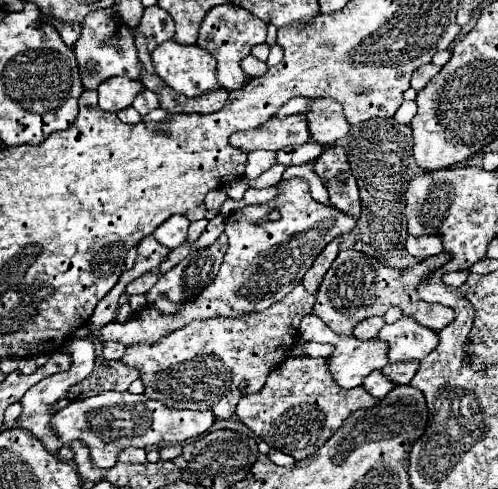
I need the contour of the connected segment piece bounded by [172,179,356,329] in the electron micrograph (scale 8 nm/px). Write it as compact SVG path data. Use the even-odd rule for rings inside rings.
M304 179L280 181L278 187L282 189L282 193L278 197L274 197L272 201L262 203L262 205L248 205L226 217L224 233L228 235L228 251L224 255L220 271L218 271L214 283L200 293L200 299L194 299L192 303L182 305L182 309L176 315L172 315L174 329L180 329L194 319L208 319L208 317L216 317L216 315L218 317L236 317L236 315L242 315L248 311L264 311L268 305L284 299L296 285L300 285L304 273L312 267L314 259L334 237L350 233L356 227L356 217L352 217L332 205L316 203L308 195L308 185L304 183ZM272 209L278 209L282 215L274 223L266 219L268 211L272 211Z

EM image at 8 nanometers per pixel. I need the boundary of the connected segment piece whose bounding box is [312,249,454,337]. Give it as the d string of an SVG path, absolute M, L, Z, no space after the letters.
M356 249L340 251L336 261L324 275L324 281L316 293L316 303L314 303L312 313L318 315L336 335L350 337L352 329L358 321L372 317L372 315L384 315L390 305L400 305L404 315L410 315L418 323L424 323L426 327L440 331L454 319L452 307L422 301L416 293L416 283L420 283L420 277L426 277L426 275L434 273L434 269L442 267L450 257L452 257L452 253L440 253L436 257L422 259L420 263L416 263L408 269L394 269L394 267L388 267L386 263L382 263L380 259L370 257Z

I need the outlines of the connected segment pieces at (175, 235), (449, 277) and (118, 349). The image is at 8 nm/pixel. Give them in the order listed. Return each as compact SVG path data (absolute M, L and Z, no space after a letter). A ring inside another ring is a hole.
M174 215L168 221L164 221L152 235L158 243L174 249L188 239L188 227L190 227L190 221L184 215Z
M467 270L448 272L442 276L442 281L448 286L457 288L465 283L468 275L469 271Z
M108 341L108 343L104 343L102 355L104 355L106 359L120 359L120 357L124 355L124 351L126 351L126 347L124 347L122 343L114 343L114 341Z

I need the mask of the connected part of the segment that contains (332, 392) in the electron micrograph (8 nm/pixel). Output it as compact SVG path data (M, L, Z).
M296 357L284 361L270 373L264 389L254 395L244 395L236 407L238 419L264 439L272 449L292 455L296 461L314 455L356 409L374 407L376 397L366 389L342 389L330 375L328 359Z

